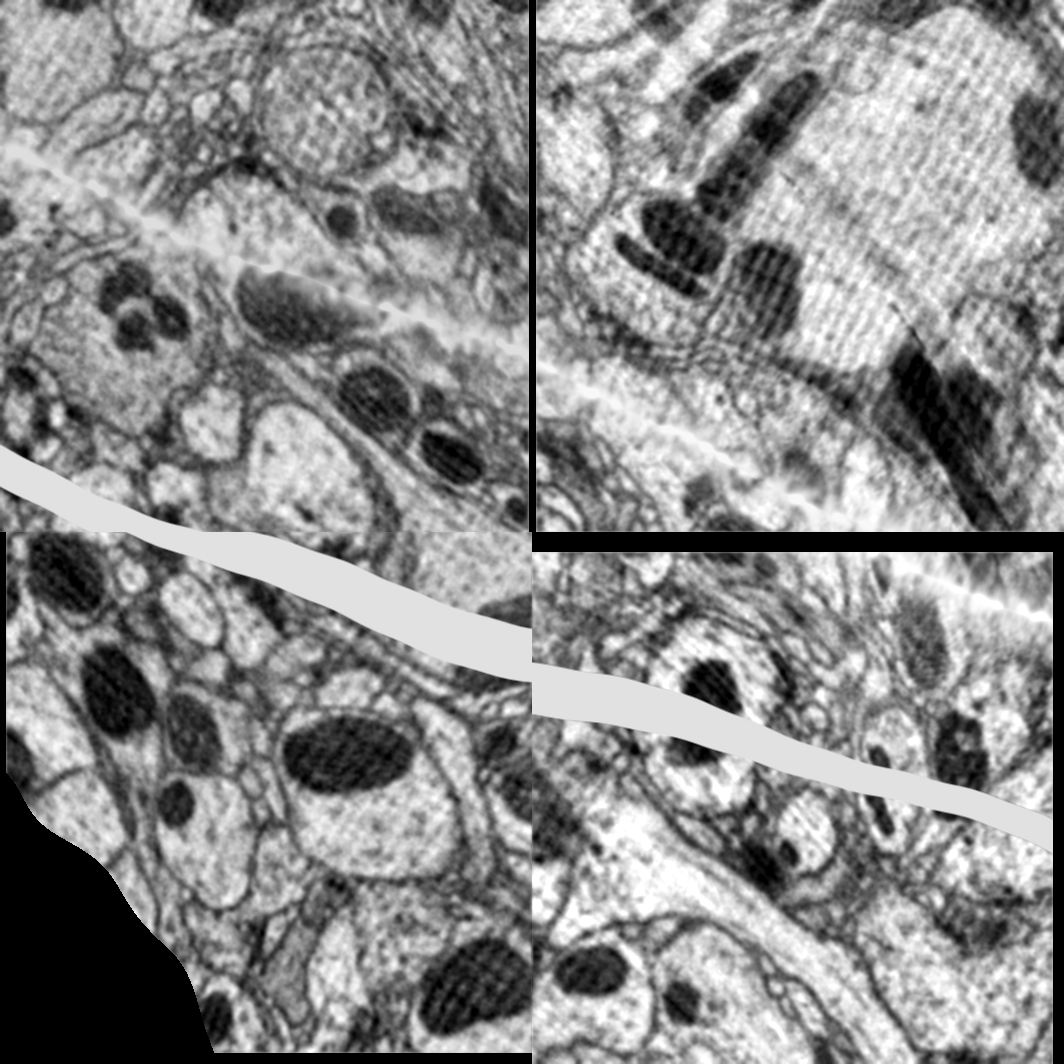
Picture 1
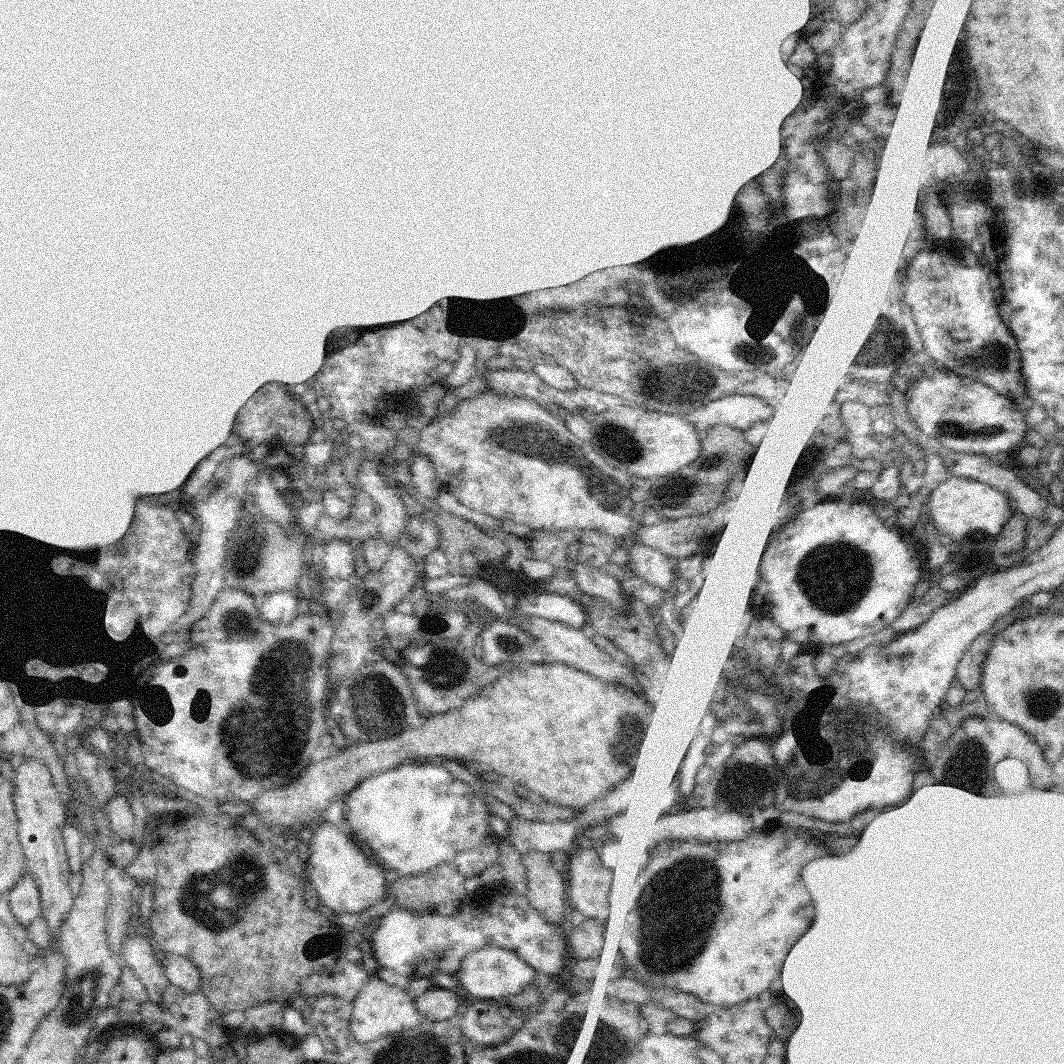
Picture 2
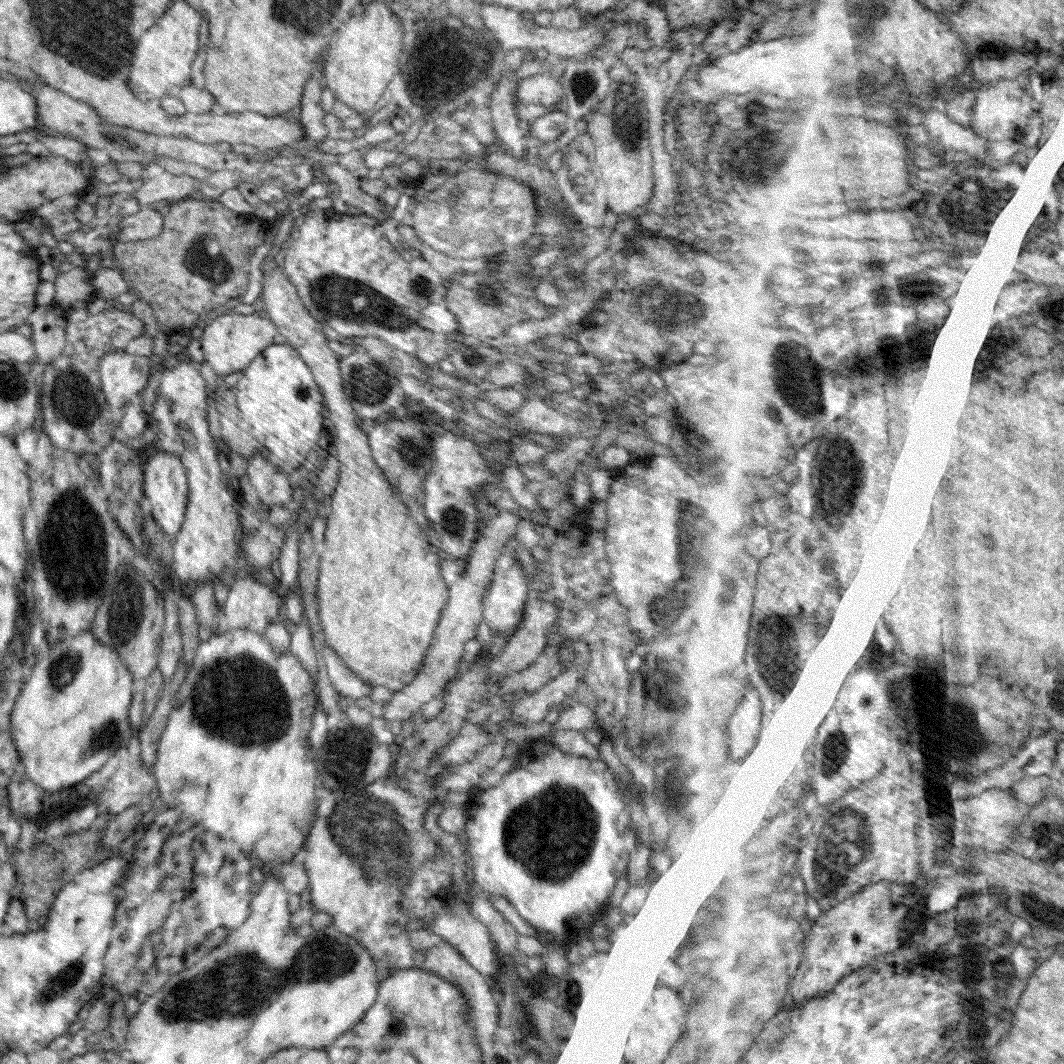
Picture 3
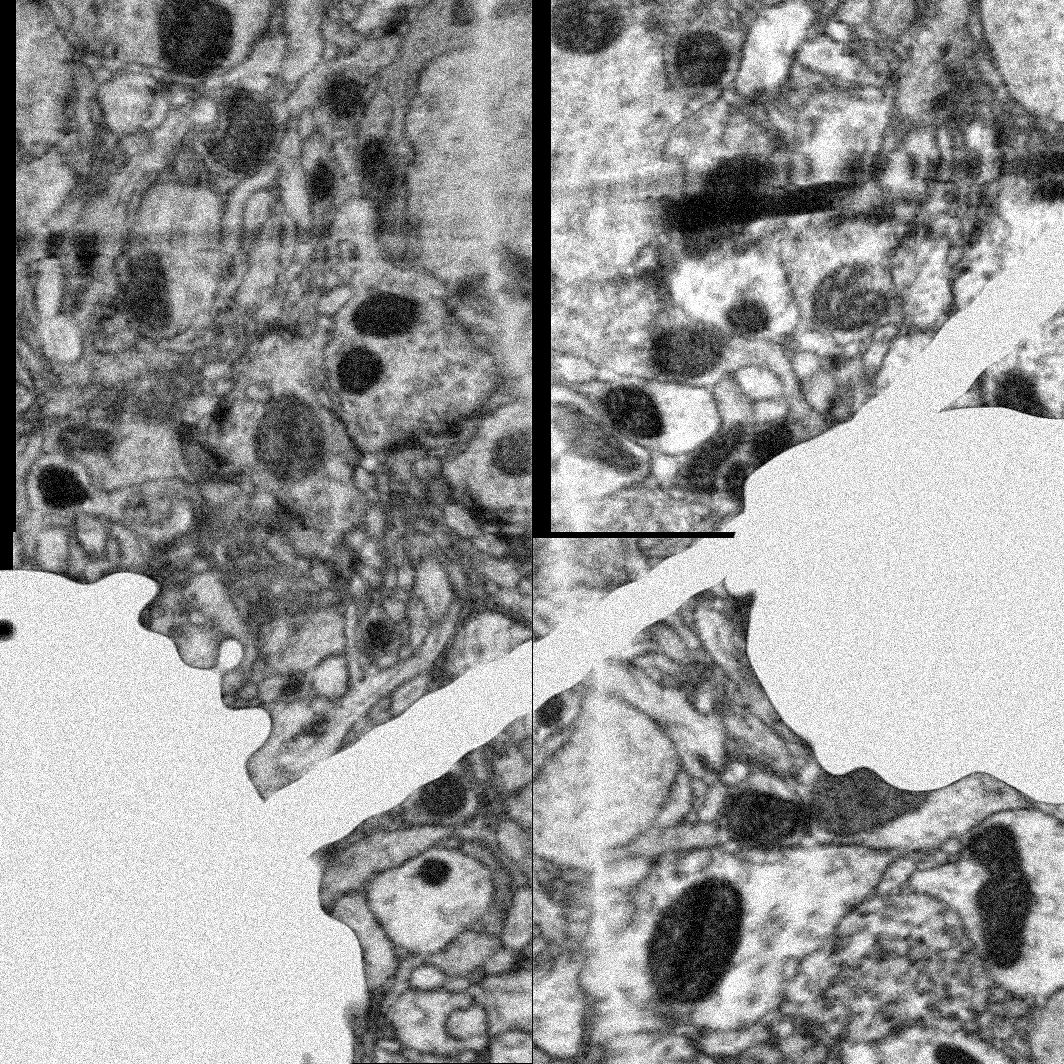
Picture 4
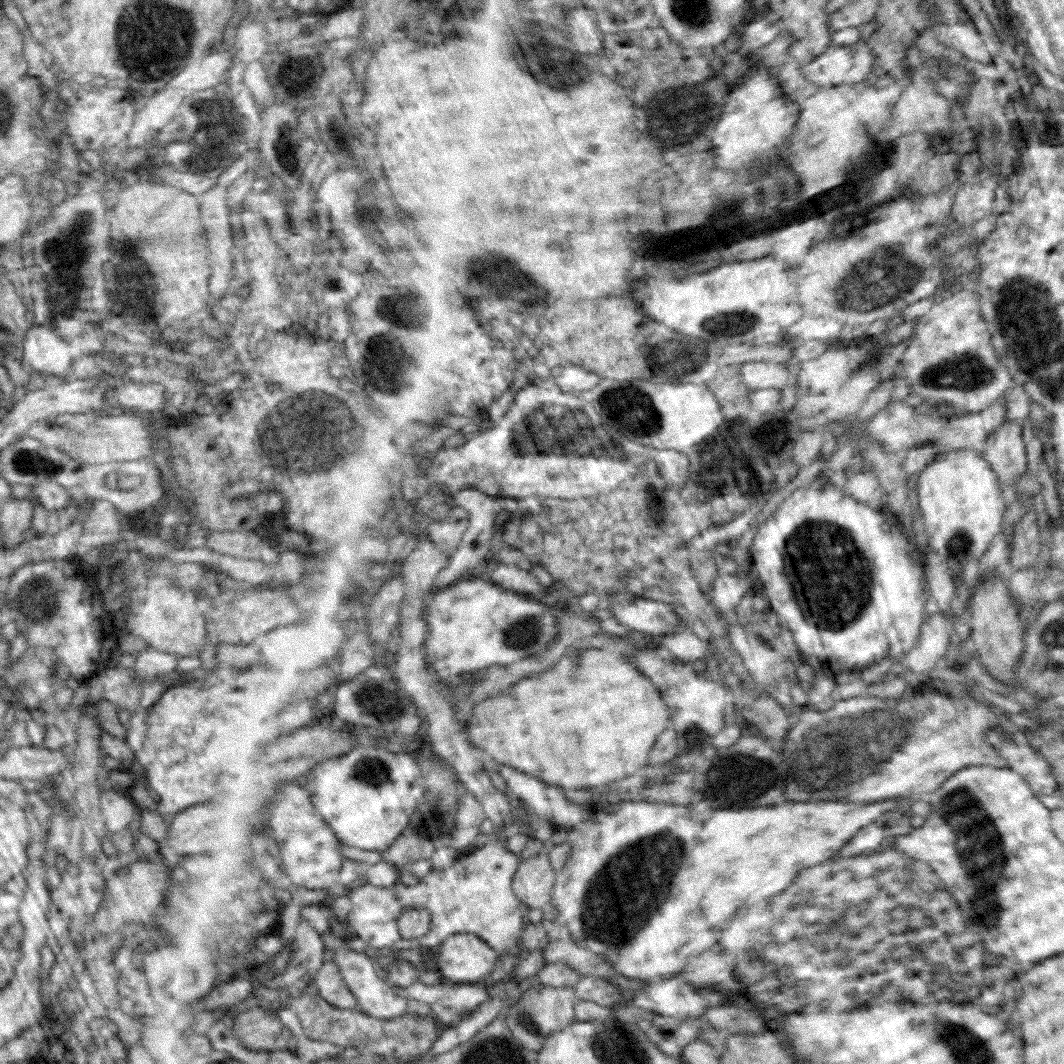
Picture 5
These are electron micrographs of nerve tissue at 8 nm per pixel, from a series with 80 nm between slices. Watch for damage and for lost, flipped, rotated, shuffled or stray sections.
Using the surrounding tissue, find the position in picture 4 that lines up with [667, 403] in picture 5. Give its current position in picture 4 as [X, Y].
[675, 404]

